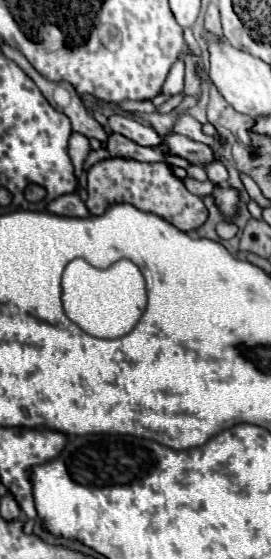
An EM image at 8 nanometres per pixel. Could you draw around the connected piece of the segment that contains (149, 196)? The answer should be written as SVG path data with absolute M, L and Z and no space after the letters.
M106 158L88 170L88 200L86 208L92 216L100 216L108 206L128 202L144 212L162 216L182 232L198 230L208 220L208 210L196 194L188 192L184 182L172 172L166 162L138 162L130 158Z

